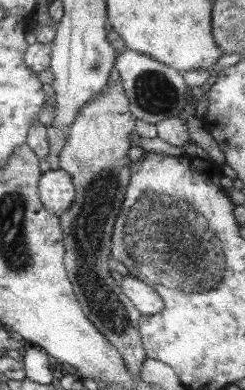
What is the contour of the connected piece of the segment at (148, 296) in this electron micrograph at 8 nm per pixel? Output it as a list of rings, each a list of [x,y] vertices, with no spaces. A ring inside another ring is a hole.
[[[133,275],[119,277],[124,293],[131,298],[132,303],[139,309],[142,316],[151,316],[164,309],[163,298],[146,282],[140,281]]]

